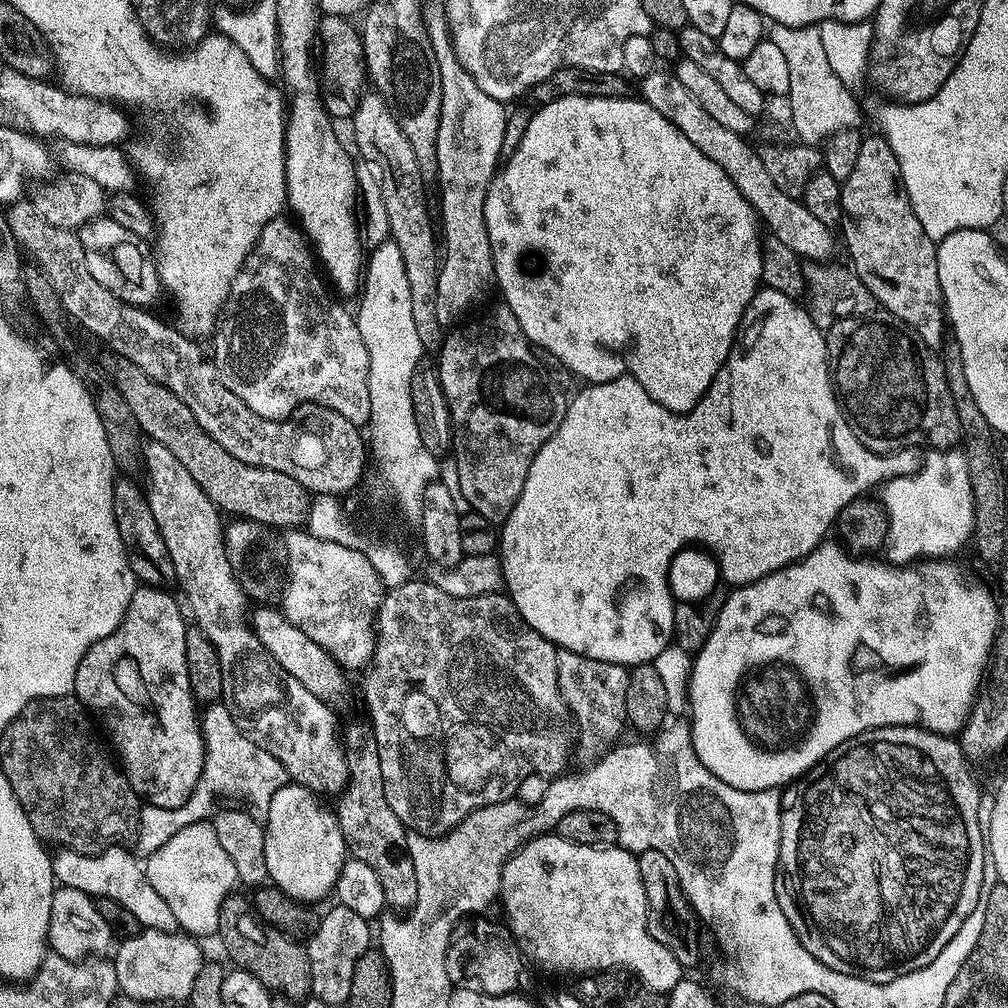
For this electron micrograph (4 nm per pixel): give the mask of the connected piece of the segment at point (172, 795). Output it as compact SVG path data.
M160 586L137 587L136 593L130 598L130 606L126 606L126 614L114 630L114 634L94 642L94 646L90 646L90 650L86 650L82 662L78 662L78 674L74 678L76 699L84 705L85 709L91 710L93 713L95 713L94 711L100 712L100 720L104 723L104 728L108 731L113 746L116 747L115 755L118 757L118 764L124 777L130 782L130 786L141 801L154 807L176 808L182 806L194 792L203 770L204 736L201 732L201 717L198 715L198 701L190 690L190 674L186 670L186 630L189 625L184 621L183 614L180 613L181 601L177 600L168 593L168 590Z

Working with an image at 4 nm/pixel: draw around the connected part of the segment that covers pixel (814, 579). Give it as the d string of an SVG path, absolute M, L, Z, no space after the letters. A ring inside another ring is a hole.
M825 542L819 544L817 548L812 549L812 553L805 556L803 560L795 564L787 564L785 568L780 568L777 572L772 572L766 578L755 580L752 584L746 584L729 591L732 593L725 598L724 605L720 608L720 613L718 611L715 613L712 633L706 638L706 642L701 646L700 651L695 653L692 661L691 676L688 679L687 707L690 709L690 715L692 714L692 732L690 731L692 749L696 752L696 756L700 759L702 766L704 766L714 778L722 781L726 786L734 786L743 792L771 792L773 790L783 789L785 786L799 780L804 773L809 772L819 760L826 759L838 746L842 746L848 740L862 735L863 732L867 732L870 728L919 726L928 729L930 732L943 732L945 734L956 734L961 731L968 720L968 715L971 713L972 704L975 702L980 683L984 679L985 671L989 665L989 655L997 630L997 601L995 599L992 601L984 592L968 592L963 582L960 581L959 574L946 565L948 564L946 562L924 562L919 566L893 568L882 562L881 564L871 564L868 560L871 559L857 558L851 554L847 554L845 549L838 544L836 546L831 544L831 542Z

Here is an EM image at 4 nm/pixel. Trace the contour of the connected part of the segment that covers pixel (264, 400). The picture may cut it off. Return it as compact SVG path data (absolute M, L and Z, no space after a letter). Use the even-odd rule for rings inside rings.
M284 219L271 220L260 228L256 245L232 280L230 294L214 328L216 341L211 355L218 374L262 418L283 420L291 417L299 404L312 404L334 410L354 425L367 425L372 419L368 385L370 354L366 354L366 342L362 342L356 317L330 291L325 277L318 271L318 260L308 237L291 219Z

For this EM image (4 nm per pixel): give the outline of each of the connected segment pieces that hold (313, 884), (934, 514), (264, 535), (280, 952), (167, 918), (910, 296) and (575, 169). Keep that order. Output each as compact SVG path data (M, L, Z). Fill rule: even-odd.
M286 783L270 800L268 816L262 824L268 880L290 898L305 902L317 902L335 889L346 859L336 813L320 800L323 799L309 788Z
M932 450L927 453L924 465L913 476L898 474L879 489L882 509L888 522L888 537L883 551L888 552L887 563L892 566L908 566L913 562L924 562L929 558L948 558L964 543L973 539L975 530L975 500L971 492L970 471L967 458L960 450Z
M236 518L233 524L223 529L222 543L225 558L236 577L240 591L249 601L260 606L272 606L283 597L284 585L288 582L288 551L284 536L275 528L268 528L253 520Z
M246 895L227 896L220 907L219 939L224 939L224 948L237 968L245 968L258 978L273 994L288 996L291 1000L303 1001L312 991L308 949L299 939L287 936L276 928L270 928L254 915L251 899Z
M113 846L104 849L104 851L98 853L96 856L83 856L80 852L70 852L67 850L57 851L52 856L52 875L55 883L66 888L82 890L93 898L105 896L122 906L126 906L126 910L130 910L130 914L134 914L134 918L138 918L141 929L157 928L163 932L173 931L177 927L174 914L166 906L166 902L162 902L160 895L150 886L150 882L144 874L141 861L131 851L128 853L126 849L127 847L124 846Z
M882 134L875 135L865 135L861 139L854 170L850 170L850 178L843 180L840 186L840 215L844 224L842 244L848 247L848 256L856 266L855 275L864 283L866 290L874 294L877 305L885 308L889 317L903 320L909 328L914 329L918 338L922 338L922 342L926 342L928 348L936 350L946 340L944 295L942 282L938 282L937 241L932 240L926 230L922 230L922 222L918 222L910 206L908 195L900 183L898 158L894 158L894 150L890 150Z
M563 96L549 104L539 105L531 113L529 126L522 135L522 142L519 143L513 158L492 177L486 194L486 210L484 211L486 234L490 234L490 250L494 254L498 292L504 295L501 296L503 303L507 304L510 310L514 310L514 318L518 318L518 326L522 326L524 337L527 338L529 344L539 349L541 353L561 360L573 377L580 379L581 376L588 384L601 384L607 380L616 380L619 376L633 376L652 401L666 406L673 414L683 414L689 412L708 393L708 388L714 382L714 378L724 370L724 363L728 361L728 355L731 354L732 346L736 343L737 335L744 324L744 311L748 309L750 302L762 287L764 278L764 249L762 237L760 238L762 221L750 206L750 202L746 202L746 198L742 198L742 190L738 190L738 186L734 186L734 182L730 182L730 174L726 174L726 170L722 170L722 166L718 166L718 162L710 162L710 158L706 158L706 154L702 154L702 150L698 150L698 146L694 146L694 142L690 142L690 138L686 138L686 134L682 134L670 122L666 122L666 118L662 118L662 114L658 114L658 110L651 108L645 100L628 99L610 96Z

